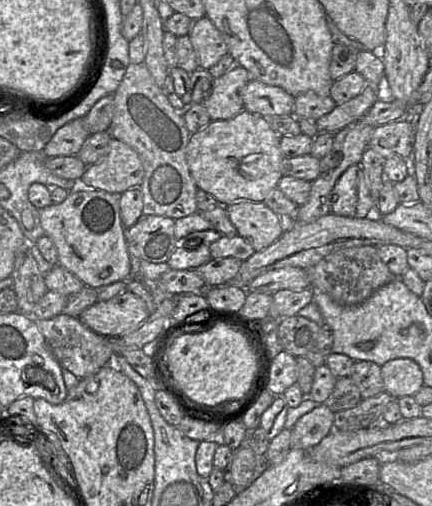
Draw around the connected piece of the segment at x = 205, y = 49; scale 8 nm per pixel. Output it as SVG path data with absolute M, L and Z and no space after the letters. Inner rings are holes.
M207 16L193 21L188 36L197 55L198 68L208 70L228 53L221 32Z

